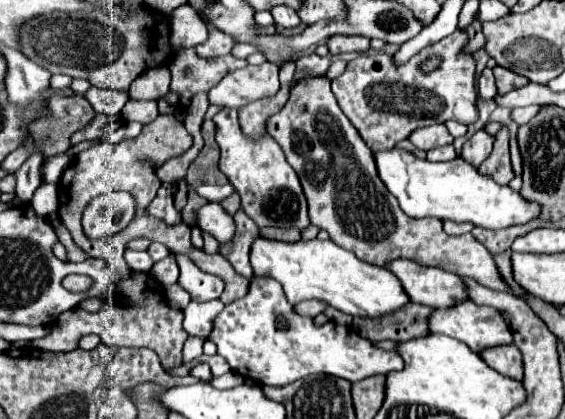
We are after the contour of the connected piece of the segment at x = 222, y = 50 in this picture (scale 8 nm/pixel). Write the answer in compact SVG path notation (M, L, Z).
M209 27L209 39L205 43L197 45L197 53L201 57L219 57L219 55L227 55L233 45L235 45L233 37L227 37L219 29Z

